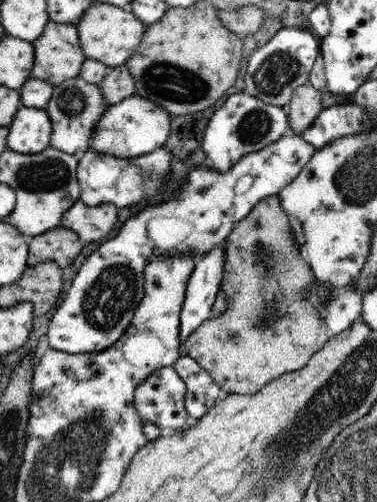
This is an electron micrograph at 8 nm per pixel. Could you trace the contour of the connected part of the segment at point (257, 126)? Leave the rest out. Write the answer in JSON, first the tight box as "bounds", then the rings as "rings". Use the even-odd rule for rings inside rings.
{"bounds":[203,93,290,173],"rings":[[[248,93],[231,95],[212,115],[204,133],[203,150],[207,164],[216,172],[226,173],[245,155],[263,150],[267,145],[290,134],[289,123],[282,108],[270,106]]]}

